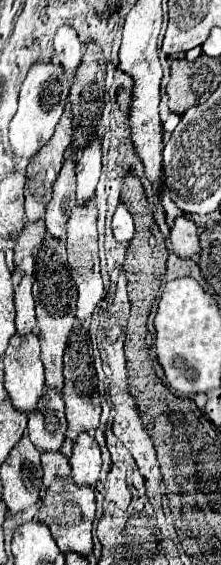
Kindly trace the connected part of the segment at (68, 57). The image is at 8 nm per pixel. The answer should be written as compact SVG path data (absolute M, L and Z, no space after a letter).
M62 26L56 32L54 38L54 50L56 50L56 58L62 66L66 66L66 72L74 74L80 60L82 60L82 44L78 40L78 34L72 26Z

